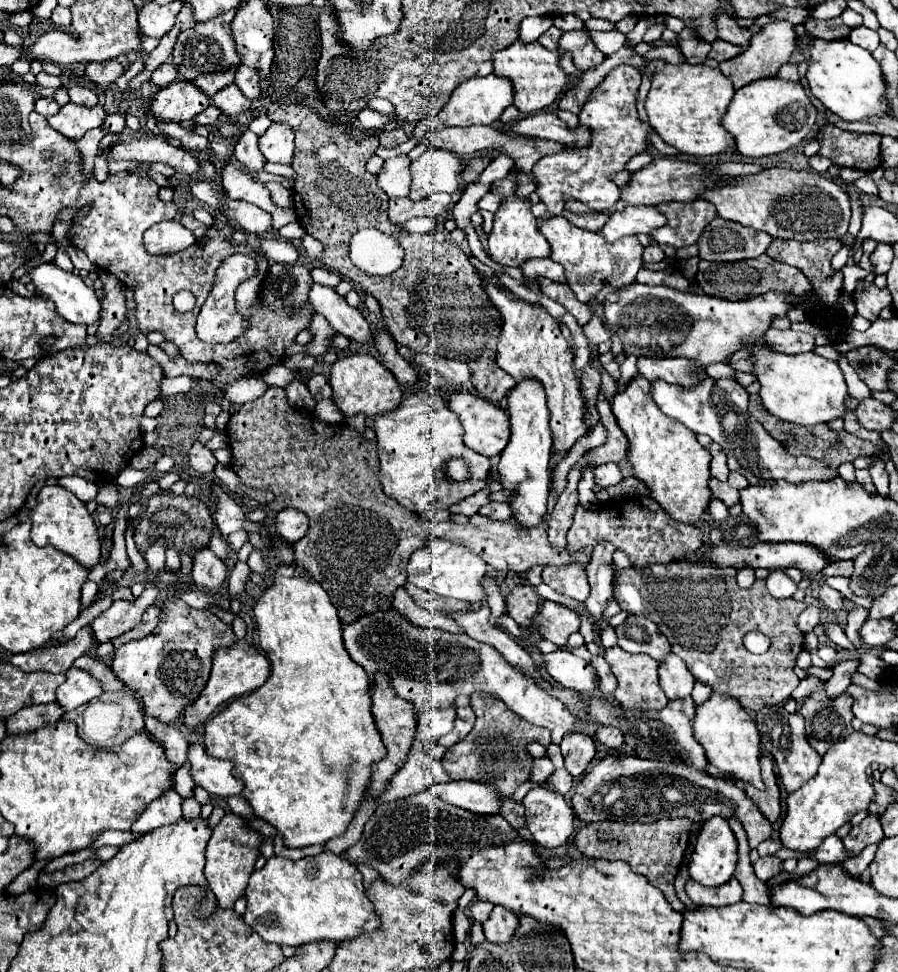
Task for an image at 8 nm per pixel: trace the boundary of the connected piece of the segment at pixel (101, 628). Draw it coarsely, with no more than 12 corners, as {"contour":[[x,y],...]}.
{"contour":[[154,585],[134,601],[114,601],[92,623],[106,643],[142,621],[158,597]]}

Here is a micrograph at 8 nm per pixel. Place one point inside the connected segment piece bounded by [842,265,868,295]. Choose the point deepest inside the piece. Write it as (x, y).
(851, 274)

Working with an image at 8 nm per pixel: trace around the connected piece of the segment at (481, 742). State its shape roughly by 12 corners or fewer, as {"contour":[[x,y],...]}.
{"contour":[[472,693],[474,729],[444,755],[450,779],[494,785],[502,817],[524,827],[510,795],[528,781],[532,741],[550,733],[490,693]]}

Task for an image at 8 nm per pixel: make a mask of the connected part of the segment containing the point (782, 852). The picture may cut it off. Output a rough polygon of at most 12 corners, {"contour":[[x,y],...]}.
{"contour":[[782,847],[774,855],[781,860],[811,858],[814,850],[799,852]]}

